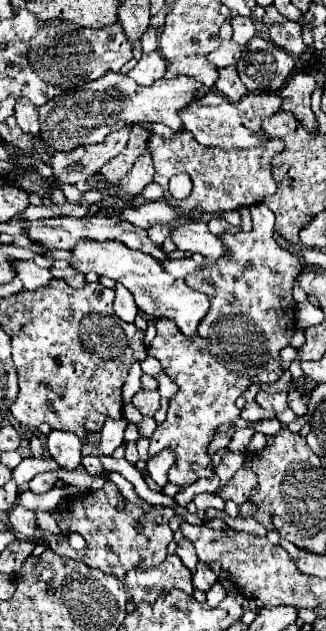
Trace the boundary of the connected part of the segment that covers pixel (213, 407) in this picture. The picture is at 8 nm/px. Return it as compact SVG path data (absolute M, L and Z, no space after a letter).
M259 204L251 208L251 220L253 230L251 232L225 232L221 234L221 242L225 246L223 258L217 258L215 262L207 264L205 268L189 274L185 278L187 286L207 294L211 308L201 320L195 336L185 336L177 328L177 324L171 318L155 318L157 336L149 346L149 356L157 358L165 370L165 374L179 386L179 392L171 398L167 418L163 424L157 426L157 430L151 436L149 456L159 454L163 446L175 446L175 452L179 454L179 462L171 466L171 482L185 488L191 482L195 482L195 474L191 474L189 464L207 464L207 446L211 442L211 434L217 426L225 422L233 422L239 418L239 408L235 406L235 400L251 386L251 384L273 384L283 374L279 350L289 346L291 336L295 332L295 300L291 296L293 280L301 270L301 260L293 256L289 250L281 248L275 242L275 216L273 212Z

